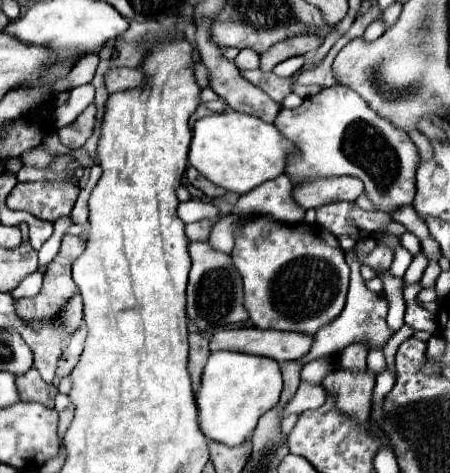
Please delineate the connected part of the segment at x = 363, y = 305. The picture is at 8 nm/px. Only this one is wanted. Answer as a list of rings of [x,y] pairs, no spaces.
[[[346,251],[346,263],[352,271],[350,273],[350,291],[348,291],[346,307],[340,313],[340,317],[336,317],[336,321],[332,321],[330,325],[324,325],[324,329],[320,329],[320,333],[316,333],[316,339],[314,339],[314,345],[312,345],[310,353],[300,359],[302,365],[306,365],[306,363],[310,363],[318,357],[336,357],[348,345],[354,345],[354,343],[364,343],[368,349],[380,349],[394,335],[386,325],[386,311],[388,311],[386,297],[382,293],[372,293],[370,289],[366,289],[364,279],[360,275],[360,263],[356,259],[352,259],[348,251]]]

